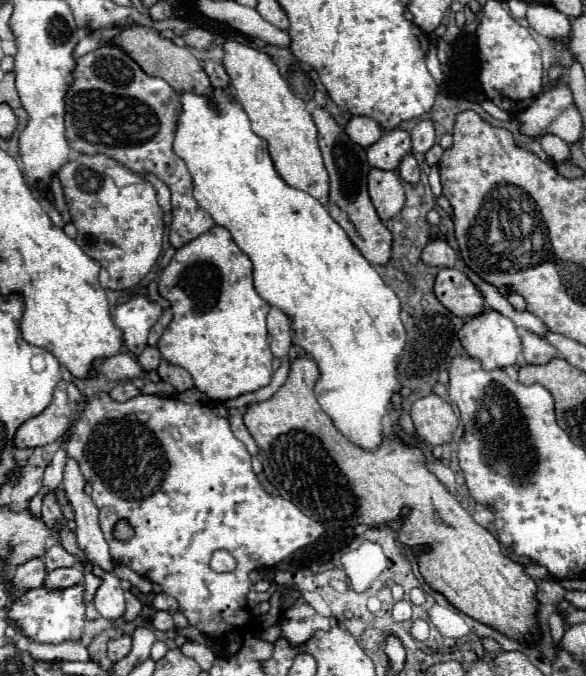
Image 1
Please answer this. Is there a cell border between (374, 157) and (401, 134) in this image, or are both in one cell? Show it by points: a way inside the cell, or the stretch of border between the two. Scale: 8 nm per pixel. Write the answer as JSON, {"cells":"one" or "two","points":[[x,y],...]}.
{"cells":"one","points":[[378,153]]}

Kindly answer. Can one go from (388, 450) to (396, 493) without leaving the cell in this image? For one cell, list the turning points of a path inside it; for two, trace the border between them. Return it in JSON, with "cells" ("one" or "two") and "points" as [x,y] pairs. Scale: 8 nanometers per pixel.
{"cells":"one","points":[[381,454],[392,491]]}

